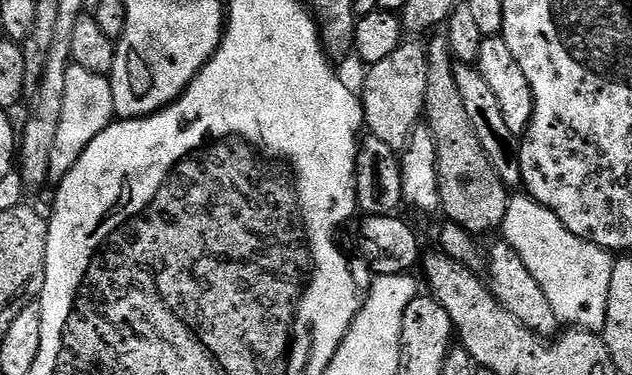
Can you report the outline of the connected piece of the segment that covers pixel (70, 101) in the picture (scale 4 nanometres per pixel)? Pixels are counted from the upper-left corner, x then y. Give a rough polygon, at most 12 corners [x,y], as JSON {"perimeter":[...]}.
{"perimeter":[[70,66],[50,176],[114,119],[112,82]]}

